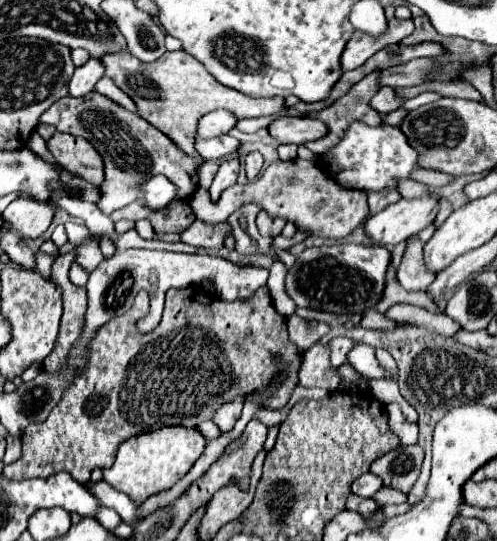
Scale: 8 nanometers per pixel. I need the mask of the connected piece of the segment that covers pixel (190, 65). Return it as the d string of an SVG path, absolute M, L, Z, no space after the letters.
M128 51L116 55L104 55L102 61L106 65L106 75L134 99L138 113L154 127L162 129L176 143L176 147L198 161L204 159L194 148L194 131L202 115L214 109L226 109L236 119L248 119L248 117L268 117L290 109L284 97L250 97L242 91L224 87L204 69L202 63L198 63L184 51L166 51L154 63L142 63Z

